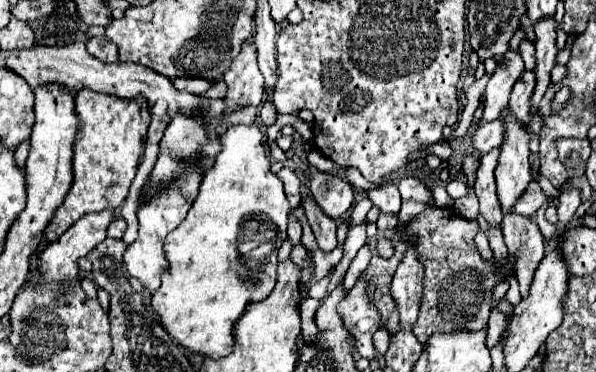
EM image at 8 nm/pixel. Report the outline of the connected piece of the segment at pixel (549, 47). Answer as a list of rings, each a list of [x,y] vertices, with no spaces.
[[[541,19],[535,23],[535,47],[537,47],[537,65],[533,69],[537,77],[537,85],[531,97],[533,111],[539,107],[549,83],[551,83],[551,69],[557,65],[557,43],[555,43],[555,33],[557,23],[555,19]]]

